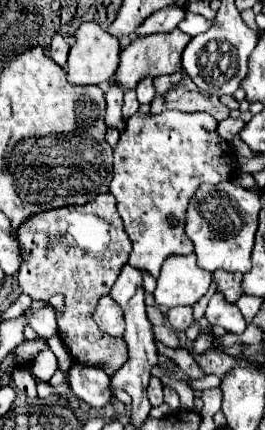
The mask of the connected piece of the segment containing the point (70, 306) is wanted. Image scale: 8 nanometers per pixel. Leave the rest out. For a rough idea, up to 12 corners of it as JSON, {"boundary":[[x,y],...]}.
{"boundary":[[111,193],[29,217],[23,293],[57,311],[75,361],[129,359],[93,321],[129,261]]}

